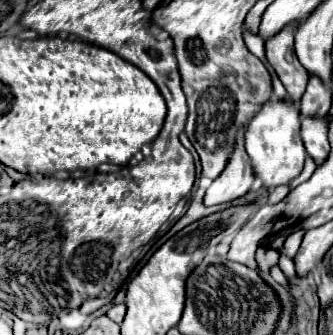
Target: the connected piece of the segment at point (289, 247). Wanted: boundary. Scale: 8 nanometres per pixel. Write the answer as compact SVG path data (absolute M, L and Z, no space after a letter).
M298 231L298 233L294 233L294 235L290 235L290 237L286 239L284 249L282 249L282 253L284 253L286 257L290 257L290 259L294 259L294 257L296 257L296 251L298 251L298 247L300 247L302 235L304 235L304 231Z

